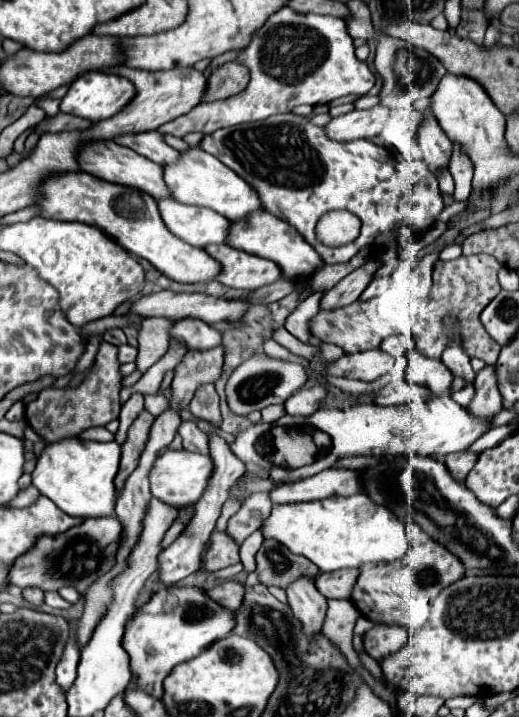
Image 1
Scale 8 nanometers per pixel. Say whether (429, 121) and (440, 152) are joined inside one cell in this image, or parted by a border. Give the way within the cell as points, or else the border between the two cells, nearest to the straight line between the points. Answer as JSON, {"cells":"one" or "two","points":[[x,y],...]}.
{"cells":"one","points":[[434,149]]}

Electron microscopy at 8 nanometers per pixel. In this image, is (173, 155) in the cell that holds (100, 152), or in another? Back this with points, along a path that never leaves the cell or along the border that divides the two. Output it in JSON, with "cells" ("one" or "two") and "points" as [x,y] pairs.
{"cells":"two","points":[[114,140],[118,145],[129,147],[136,151],[136,153],[147,157],[150,161],[164,166]]}

